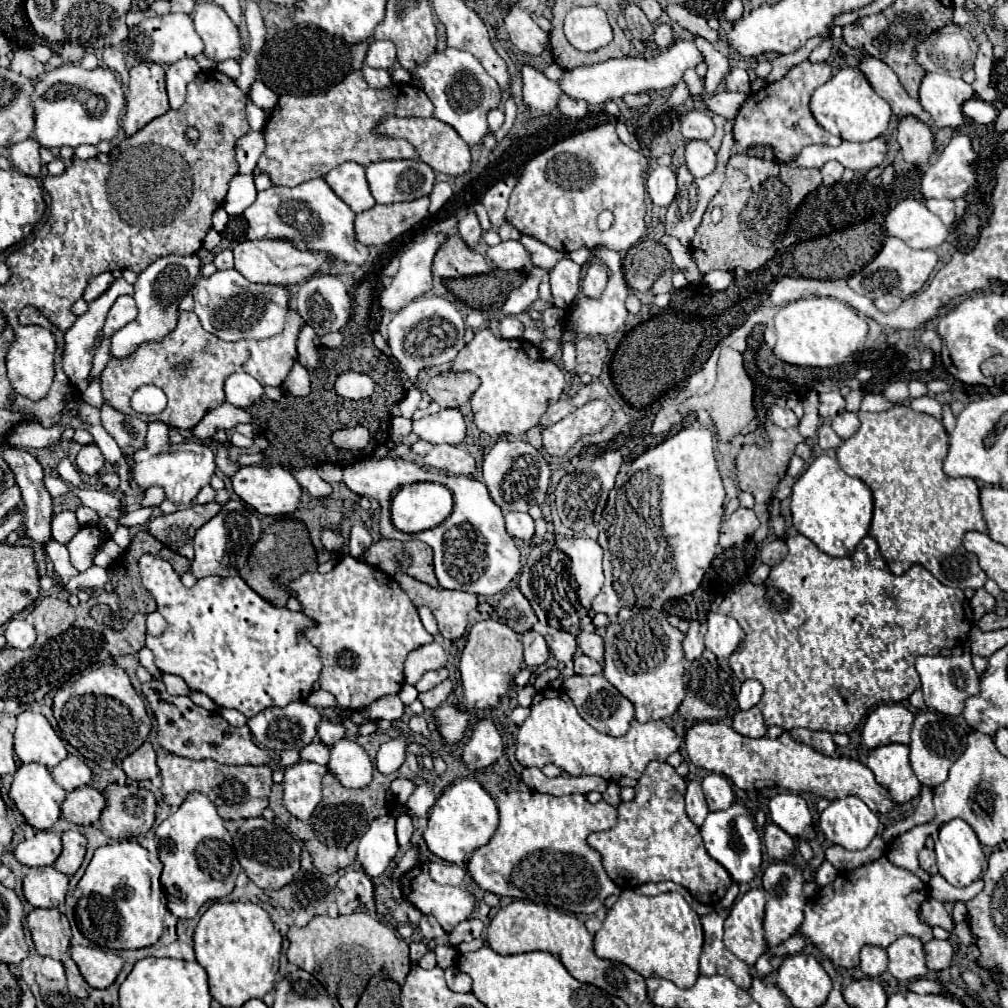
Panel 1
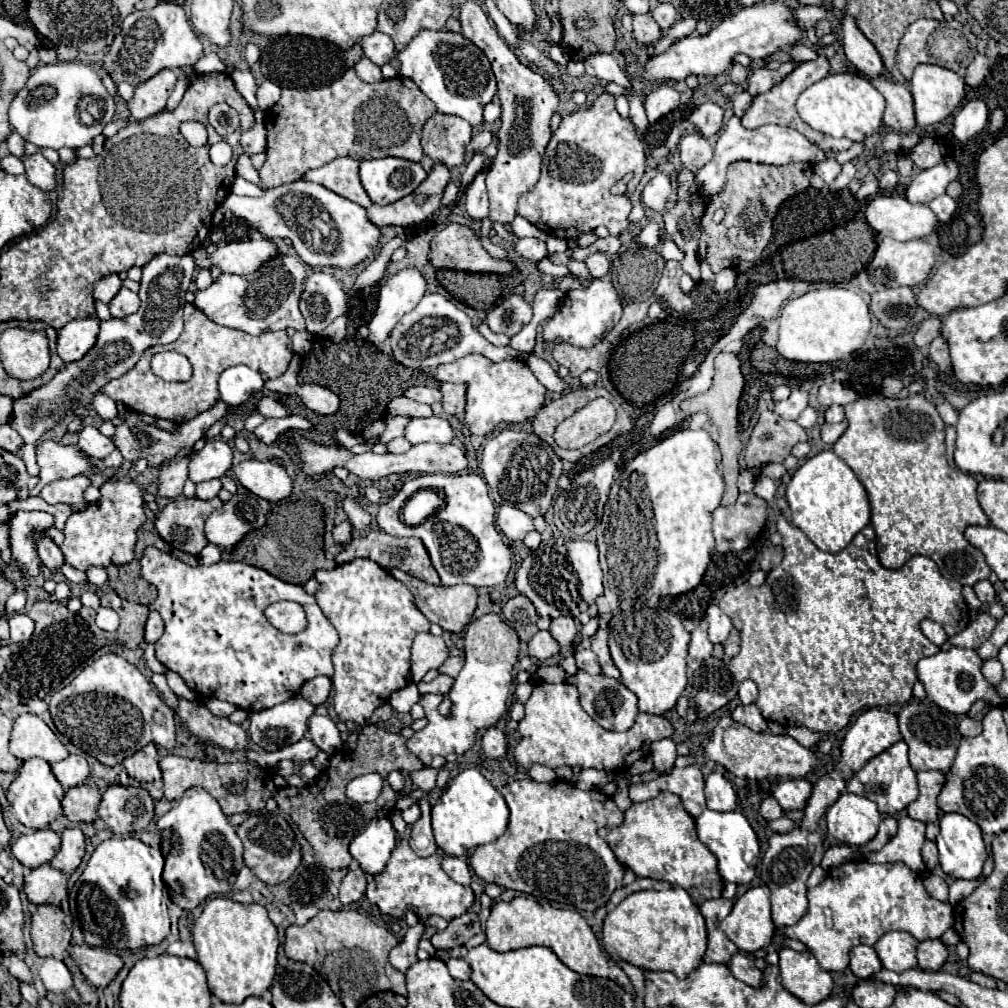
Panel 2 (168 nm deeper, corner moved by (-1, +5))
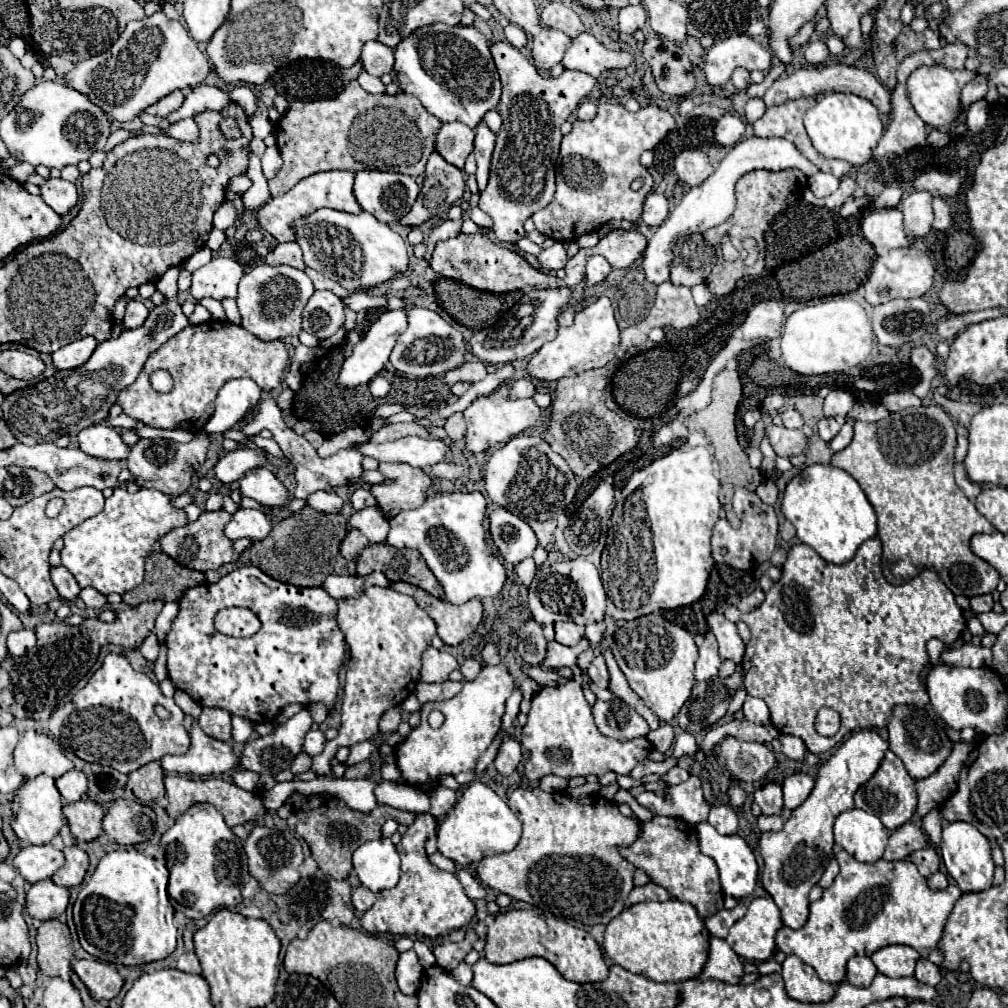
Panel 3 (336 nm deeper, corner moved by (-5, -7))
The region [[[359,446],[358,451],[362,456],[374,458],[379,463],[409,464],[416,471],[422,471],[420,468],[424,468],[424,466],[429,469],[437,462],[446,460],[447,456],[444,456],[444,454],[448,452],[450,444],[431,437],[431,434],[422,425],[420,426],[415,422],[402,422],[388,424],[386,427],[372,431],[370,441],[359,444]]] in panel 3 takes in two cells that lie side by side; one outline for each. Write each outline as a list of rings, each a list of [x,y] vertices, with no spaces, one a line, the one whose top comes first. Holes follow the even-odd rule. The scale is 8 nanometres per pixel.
[[[402,422],[386,425],[372,431],[370,441],[373,443],[383,443],[388,441],[399,440],[410,436],[419,436],[419,438],[428,439],[431,434],[425,428],[415,422]]]
[[[410,436],[383,443],[368,441],[359,446],[358,451],[362,456],[374,458],[379,463],[409,464],[416,471],[422,471],[420,468],[424,466],[429,469],[437,462],[446,460],[444,454],[448,452],[450,444],[433,437],[425,439]]]

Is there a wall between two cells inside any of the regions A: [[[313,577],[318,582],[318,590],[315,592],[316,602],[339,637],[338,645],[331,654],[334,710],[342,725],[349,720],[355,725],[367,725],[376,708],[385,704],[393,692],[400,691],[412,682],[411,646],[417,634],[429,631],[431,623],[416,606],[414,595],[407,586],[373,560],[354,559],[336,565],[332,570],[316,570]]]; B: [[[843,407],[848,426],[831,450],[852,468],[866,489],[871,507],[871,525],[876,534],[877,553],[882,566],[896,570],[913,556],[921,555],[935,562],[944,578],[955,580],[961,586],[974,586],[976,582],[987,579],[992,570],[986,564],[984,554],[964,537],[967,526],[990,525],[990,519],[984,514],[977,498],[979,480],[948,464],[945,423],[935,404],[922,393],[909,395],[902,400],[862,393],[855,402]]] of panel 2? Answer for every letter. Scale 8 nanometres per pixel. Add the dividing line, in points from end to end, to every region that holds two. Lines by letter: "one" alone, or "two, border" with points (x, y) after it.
A: one
B: one

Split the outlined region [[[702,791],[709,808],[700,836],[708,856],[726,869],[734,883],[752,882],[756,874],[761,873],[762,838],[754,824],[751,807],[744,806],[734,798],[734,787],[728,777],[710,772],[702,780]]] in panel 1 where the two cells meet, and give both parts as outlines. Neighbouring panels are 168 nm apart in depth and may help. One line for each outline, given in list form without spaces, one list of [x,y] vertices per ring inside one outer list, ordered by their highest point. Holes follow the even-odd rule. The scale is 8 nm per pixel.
[[[710,772],[702,780],[702,791],[709,808],[709,812],[729,809],[734,798],[734,787],[728,777]]]
[[[735,801],[729,809],[709,812],[703,825],[700,827],[700,836],[703,838],[704,849],[708,856],[726,869],[728,876],[734,883],[752,882],[756,874],[761,873],[762,838],[754,824],[751,807]]]

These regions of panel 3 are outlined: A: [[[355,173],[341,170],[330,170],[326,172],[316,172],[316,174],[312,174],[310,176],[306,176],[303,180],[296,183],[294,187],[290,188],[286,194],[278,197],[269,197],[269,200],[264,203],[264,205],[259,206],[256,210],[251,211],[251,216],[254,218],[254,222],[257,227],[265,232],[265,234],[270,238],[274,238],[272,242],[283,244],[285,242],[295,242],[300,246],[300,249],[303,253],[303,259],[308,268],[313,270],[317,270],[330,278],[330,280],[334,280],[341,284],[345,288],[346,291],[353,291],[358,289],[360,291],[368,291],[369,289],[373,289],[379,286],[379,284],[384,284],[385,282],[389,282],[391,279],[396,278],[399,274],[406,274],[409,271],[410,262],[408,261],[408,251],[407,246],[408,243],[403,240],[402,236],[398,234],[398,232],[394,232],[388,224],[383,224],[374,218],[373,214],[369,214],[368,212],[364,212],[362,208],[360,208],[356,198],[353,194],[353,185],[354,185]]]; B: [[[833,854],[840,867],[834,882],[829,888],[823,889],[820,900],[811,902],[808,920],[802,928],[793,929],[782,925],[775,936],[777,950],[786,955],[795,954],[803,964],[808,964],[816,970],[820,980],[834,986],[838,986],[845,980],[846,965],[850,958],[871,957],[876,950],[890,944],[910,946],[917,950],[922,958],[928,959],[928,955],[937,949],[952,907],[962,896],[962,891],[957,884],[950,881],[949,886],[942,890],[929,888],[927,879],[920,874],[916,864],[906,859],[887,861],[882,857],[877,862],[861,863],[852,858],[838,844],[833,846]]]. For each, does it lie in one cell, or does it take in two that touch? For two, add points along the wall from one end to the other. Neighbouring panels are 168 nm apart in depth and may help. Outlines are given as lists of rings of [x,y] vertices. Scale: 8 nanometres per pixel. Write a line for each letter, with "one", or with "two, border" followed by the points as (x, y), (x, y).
A: two, border (362, 211), (351, 213), (321, 207), (303, 216), (293, 226), (297, 240)
B: one

